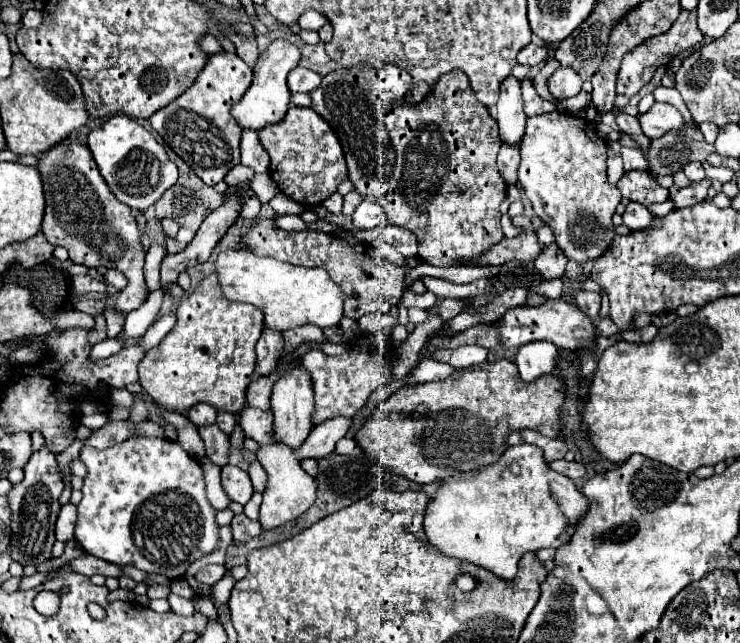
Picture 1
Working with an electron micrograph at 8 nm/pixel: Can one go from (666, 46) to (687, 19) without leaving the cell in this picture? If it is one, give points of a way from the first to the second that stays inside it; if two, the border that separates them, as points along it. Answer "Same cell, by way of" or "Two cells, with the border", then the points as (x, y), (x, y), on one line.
Same cell, by way of (673, 32)

